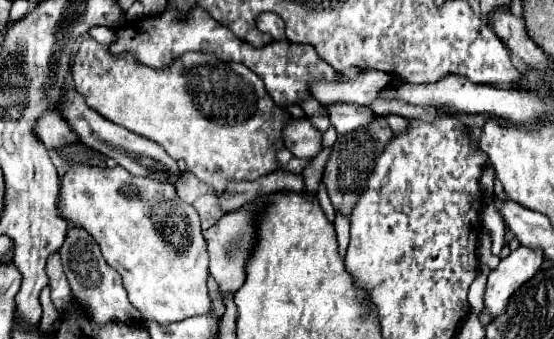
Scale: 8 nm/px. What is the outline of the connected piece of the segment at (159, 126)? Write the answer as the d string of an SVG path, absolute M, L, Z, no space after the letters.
M92 37L84 39L78 53L72 59L70 73L76 91L86 99L86 103L98 111L108 121L142 135L166 149L172 159L184 159L190 173L200 181L216 189L216 195L224 195L230 179L254 181L262 175L276 171L276 153L284 147L282 129L292 119L284 109L274 105L272 97L266 93L264 83L242 63L222 61L210 53L184 53L170 67L152 69L142 65L132 53L110 53Z

